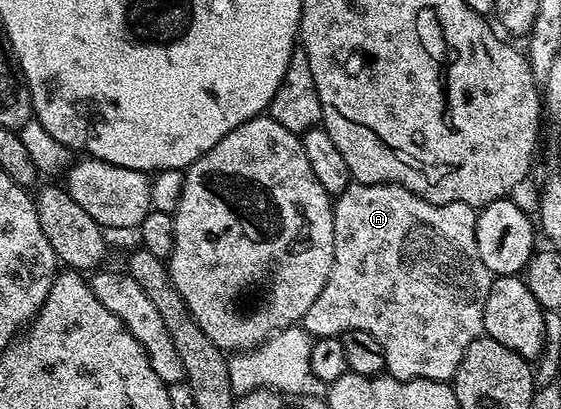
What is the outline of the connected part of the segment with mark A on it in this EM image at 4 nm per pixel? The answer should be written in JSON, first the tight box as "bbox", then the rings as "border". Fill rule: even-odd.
{"bbox":[301,182,492,380],"border":[[[351,182],[342,195],[333,200],[334,205],[334,264],[332,273],[312,309],[302,318],[301,326],[314,337],[340,337],[345,331],[364,329],[364,333],[372,333],[376,341],[380,341],[380,349],[384,349],[386,371],[394,379],[440,379],[453,380],[456,369],[472,341],[482,334],[484,325],[484,305],[488,301],[492,276],[490,270],[480,261],[480,249],[476,249],[476,221],[478,216],[475,208],[463,203],[430,203],[420,198],[407,187],[398,183],[355,183]]]}

